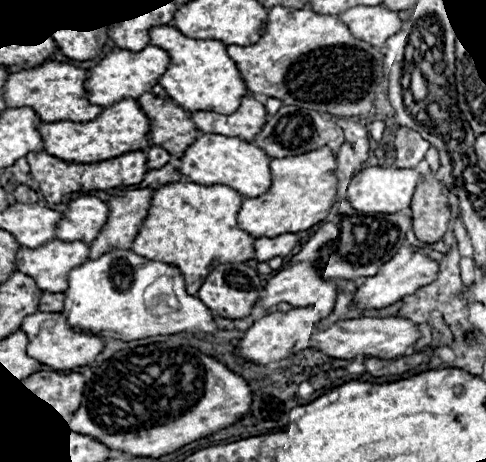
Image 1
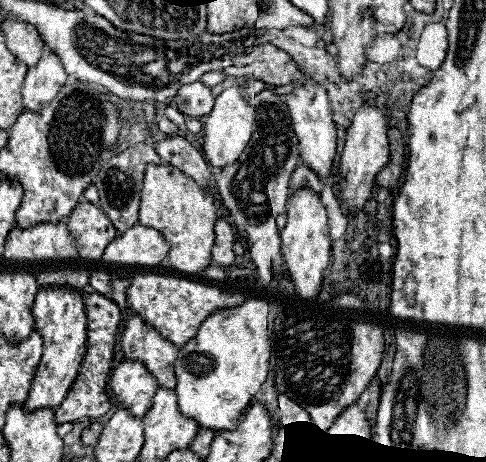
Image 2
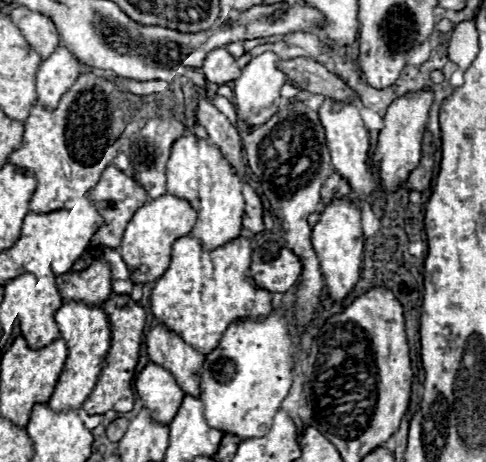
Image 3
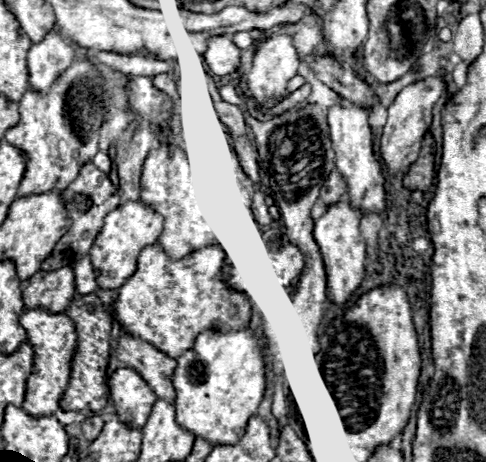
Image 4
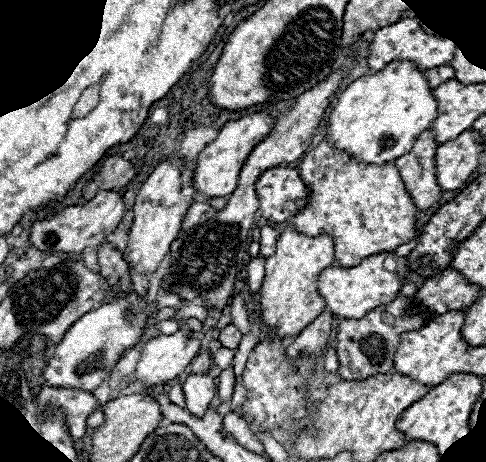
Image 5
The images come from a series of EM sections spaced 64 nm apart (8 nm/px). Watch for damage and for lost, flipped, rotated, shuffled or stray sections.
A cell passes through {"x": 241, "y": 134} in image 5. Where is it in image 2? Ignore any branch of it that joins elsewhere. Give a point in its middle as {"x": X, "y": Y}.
{"x": 307, "y": 245}

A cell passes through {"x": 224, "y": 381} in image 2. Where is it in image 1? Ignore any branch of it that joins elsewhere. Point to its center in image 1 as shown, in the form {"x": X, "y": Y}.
{"x": 105, "y": 297}

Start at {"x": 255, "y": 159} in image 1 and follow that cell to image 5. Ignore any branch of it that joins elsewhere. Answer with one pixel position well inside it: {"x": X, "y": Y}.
{"x": 351, "y": 292}

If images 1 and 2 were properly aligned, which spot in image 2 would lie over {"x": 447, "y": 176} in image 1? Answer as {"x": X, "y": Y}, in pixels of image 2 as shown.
{"x": 235, "y": 66}

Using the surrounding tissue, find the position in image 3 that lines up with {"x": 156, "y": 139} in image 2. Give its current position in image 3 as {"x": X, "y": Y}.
{"x": 183, "y": 104}

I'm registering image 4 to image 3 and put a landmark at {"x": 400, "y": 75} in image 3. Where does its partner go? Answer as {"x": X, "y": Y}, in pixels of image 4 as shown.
{"x": 405, "y": 69}

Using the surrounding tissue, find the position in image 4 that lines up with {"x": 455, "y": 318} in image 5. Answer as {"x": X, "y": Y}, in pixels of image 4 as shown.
{"x": 25, "y": 277}

